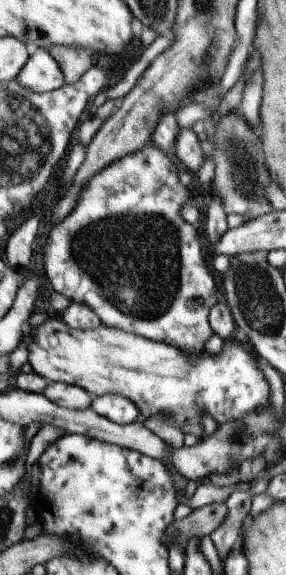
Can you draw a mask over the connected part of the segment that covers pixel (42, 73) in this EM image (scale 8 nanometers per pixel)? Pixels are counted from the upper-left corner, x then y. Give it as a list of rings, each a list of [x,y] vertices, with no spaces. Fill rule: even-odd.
[[[38,47],[17,80],[34,92],[50,92],[65,84],[65,72],[47,48]]]

